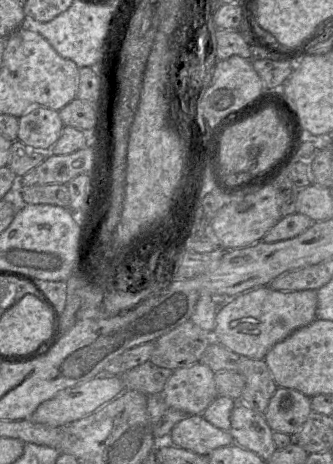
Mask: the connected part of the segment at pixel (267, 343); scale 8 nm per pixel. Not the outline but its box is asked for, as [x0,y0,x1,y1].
[211,286,317,359]

